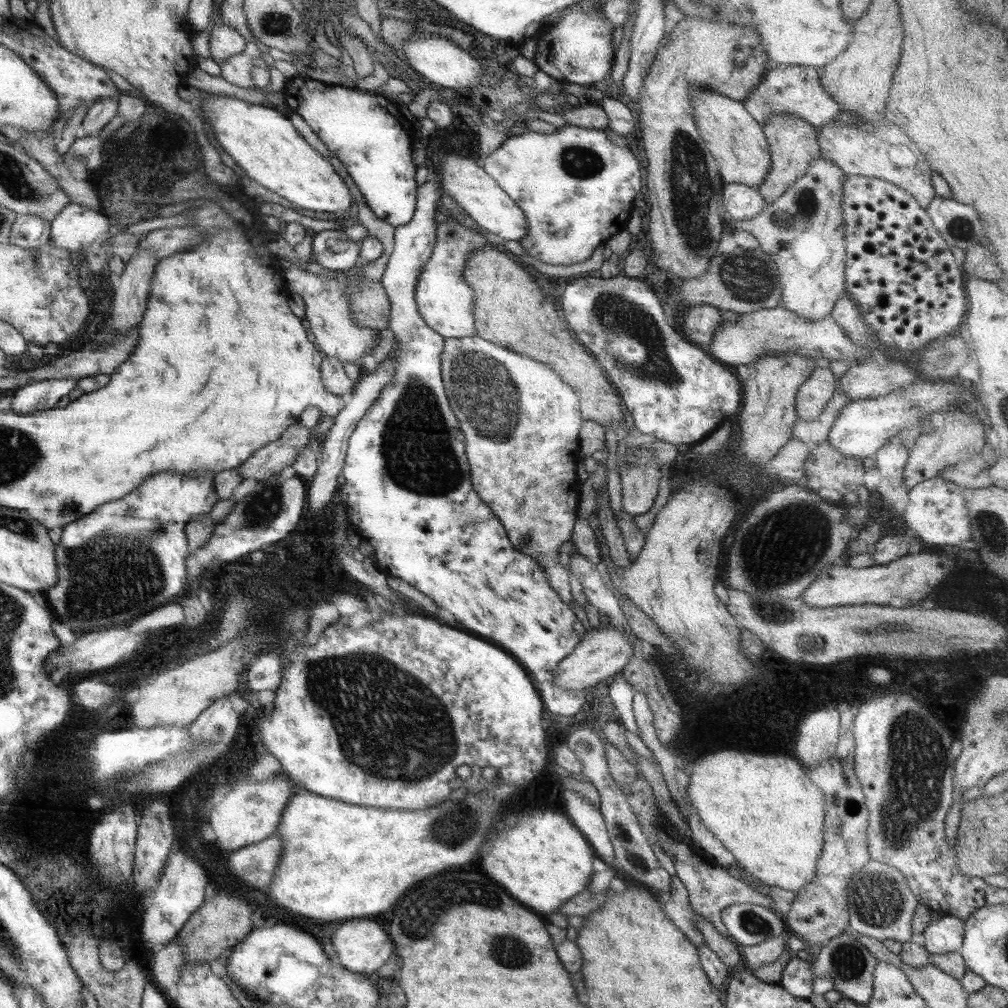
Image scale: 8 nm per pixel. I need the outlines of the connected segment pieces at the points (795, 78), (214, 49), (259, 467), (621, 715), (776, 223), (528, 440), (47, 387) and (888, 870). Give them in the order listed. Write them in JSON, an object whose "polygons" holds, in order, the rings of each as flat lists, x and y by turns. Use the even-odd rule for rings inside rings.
{"polygons":[[[796,65,775,66,769,71,766,70,763,79,753,88,749,97,743,100,744,106,760,126,774,114,789,114,818,128,834,123,839,118,840,105,822,88,820,71,821,67]],[[218,9,217,20,212,22,213,30,209,34,210,57,217,63,240,54,246,46,247,40,241,32,234,30,234,27,222,22,222,14]],[[290,426,278,441,258,449,244,464,237,467,239,475,243,479,254,478,260,481,278,474,284,467,291,466,299,450,310,444,310,436,306,426]],[[618,673,613,682,608,687,608,696,612,699,615,706,615,719,621,725,639,735,636,721,634,720,634,711,632,711,632,697,635,690,630,683,623,677,622,673]],[[818,157,805,176,801,176,789,189,773,203,764,205,762,212,754,218,736,221,725,215,728,230,745,230,758,239,760,248,770,255,779,270,779,281,782,283,782,296,779,306,805,318,818,320,831,316,836,301,847,290,845,289,846,241,844,238,844,221,842,218,843,182,848,176,834,161]],[[478,335,464,338,445,338,441,354,441,375,449,403,465,434,465,453,470,454,469,467,474,470,474,484,478,494,496,512,509,531,513,546,522,554,532,555,545,570,550,586,570,608,573,601,570,571,559,561,559,550,568,542,578,518,580,484,576,476,581,457,579,438,584,422,581,400,574,390,546,366,544,362,498,346]],[[51,379,34,382,12,393,12,409,16,414,32,414,51,410,78,388,80,379]],[[870,860,852,875,848,885,849,927,856,933,876,940,898,940,904,944,918,939,912,932,912,918,920,905,918,897,910,891,906,877,882,862]]]}

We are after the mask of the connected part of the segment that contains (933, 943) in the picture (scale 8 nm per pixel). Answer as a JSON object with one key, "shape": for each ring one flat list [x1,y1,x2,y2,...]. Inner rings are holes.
{"shape":[[938,915,920,933,919,939,930,954,956,953,963,943,964,921,949,915]]}

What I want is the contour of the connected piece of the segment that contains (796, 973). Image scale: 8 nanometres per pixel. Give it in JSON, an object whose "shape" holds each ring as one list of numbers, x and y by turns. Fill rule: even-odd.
{"shape":[[793,954,783,971,778,984,796,998,808,999,813,992,811,962]]}

